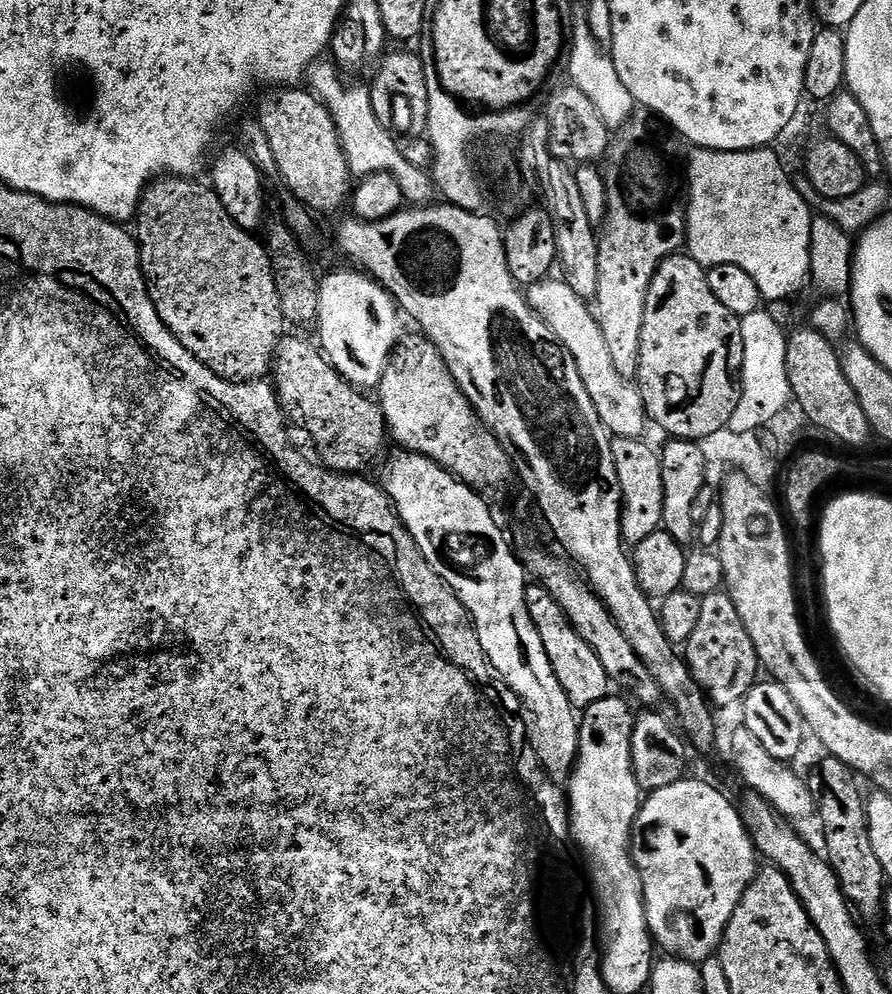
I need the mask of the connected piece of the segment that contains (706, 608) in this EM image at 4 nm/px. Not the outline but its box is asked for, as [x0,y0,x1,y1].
[686,591,762,705]

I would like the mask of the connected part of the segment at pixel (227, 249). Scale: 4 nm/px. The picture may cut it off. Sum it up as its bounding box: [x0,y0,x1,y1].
[134,176,286,382]

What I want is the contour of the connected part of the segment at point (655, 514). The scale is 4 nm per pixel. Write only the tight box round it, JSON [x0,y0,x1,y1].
[614,439,664,546]

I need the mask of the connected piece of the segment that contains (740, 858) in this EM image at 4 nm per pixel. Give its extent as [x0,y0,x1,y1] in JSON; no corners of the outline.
[632,778,758,962]

